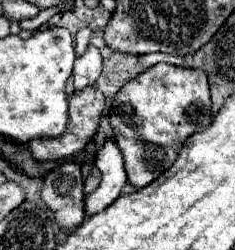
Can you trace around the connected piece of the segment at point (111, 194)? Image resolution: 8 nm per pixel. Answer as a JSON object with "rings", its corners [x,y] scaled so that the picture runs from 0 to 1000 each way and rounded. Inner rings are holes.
{"rings":[[[451,552],[434,592],[409,608],[409,664],[434,688],[434,728],[357,792],[357,840],[374,864],[460,832],[519,776],[519,744],[536,736],[519,608],[485,576],[485,552]]]}

